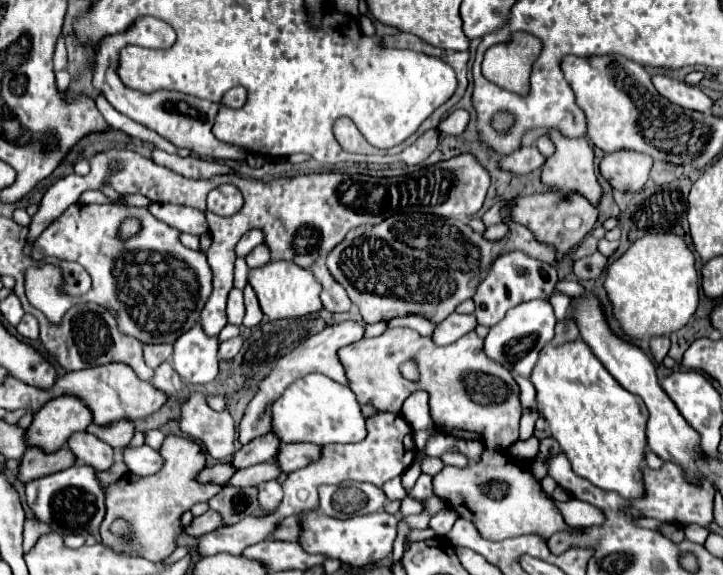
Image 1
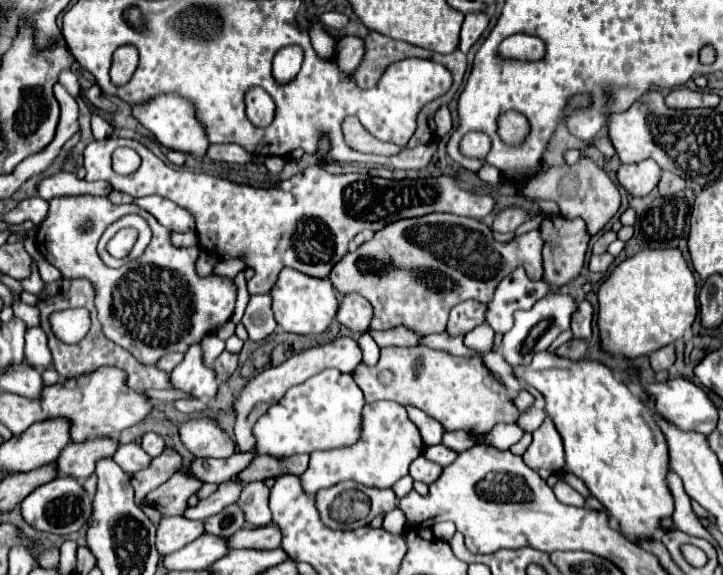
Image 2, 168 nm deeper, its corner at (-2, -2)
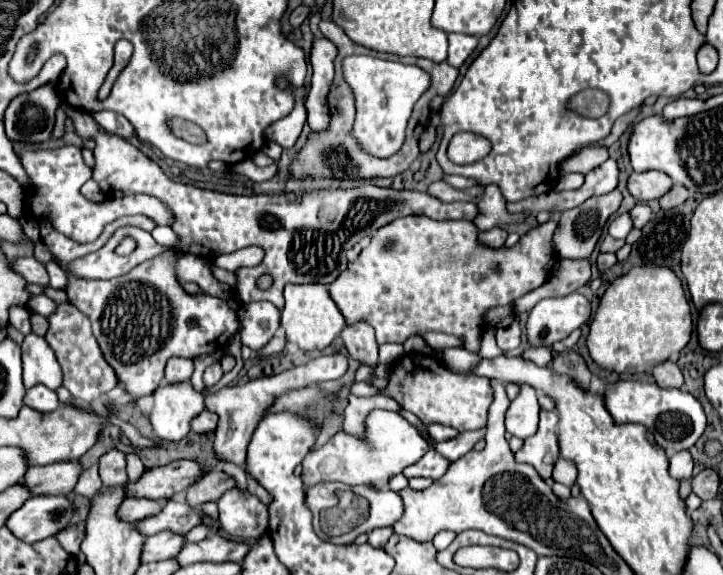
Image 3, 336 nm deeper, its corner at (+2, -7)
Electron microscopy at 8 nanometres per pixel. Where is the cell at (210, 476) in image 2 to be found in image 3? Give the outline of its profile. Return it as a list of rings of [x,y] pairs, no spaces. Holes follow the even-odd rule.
[[[175,460],[171,464],[149,468],[139,482],[127,482],[127,496],[145,496],[151,500],[169,500],[203,476],[203,468],[193,460]]]

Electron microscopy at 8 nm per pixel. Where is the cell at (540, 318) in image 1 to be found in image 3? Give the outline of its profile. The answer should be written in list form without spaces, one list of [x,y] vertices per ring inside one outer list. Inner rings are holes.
[[[579,292],[563,298],[545,298],[531,312],[525,324],[527,346],[551,348],[555,342],[565,340],[573,330],[583,326],[591,316],[591,304]]]

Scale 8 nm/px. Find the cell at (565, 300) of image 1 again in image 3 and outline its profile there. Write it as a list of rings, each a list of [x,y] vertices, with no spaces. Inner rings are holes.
[[[546,347],[525,350],[522,356],[525,360],[529,360],[541,367],[552,363],[551,350]]]

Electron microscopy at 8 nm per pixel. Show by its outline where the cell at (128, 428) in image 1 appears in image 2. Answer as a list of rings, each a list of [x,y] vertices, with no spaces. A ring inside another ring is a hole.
[[[97,437],[83,443],[69,443],[57,457],[57,475],[69,475],[73,479],[87,479],[95,471],[95,463],[105,457],[113,457],[117,441],[109,437]]]

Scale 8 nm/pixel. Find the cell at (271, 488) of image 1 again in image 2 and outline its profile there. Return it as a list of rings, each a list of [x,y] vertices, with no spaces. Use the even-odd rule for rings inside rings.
[[[247,483],[237,499],[237,505],[241,511],[245,511],[245,521],[253,527],[265,527],[271,523],[271,511],[269,511],[269,489],[261,483]]]

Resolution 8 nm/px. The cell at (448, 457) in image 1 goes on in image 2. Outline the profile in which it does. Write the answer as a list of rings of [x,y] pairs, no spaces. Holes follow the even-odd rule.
[[[445,431],[443,445],[447,445],[449,449],[461,453],[461,451],[471,449],[475,445],[475,439],[469,433],[465,433],[465,431]]]

